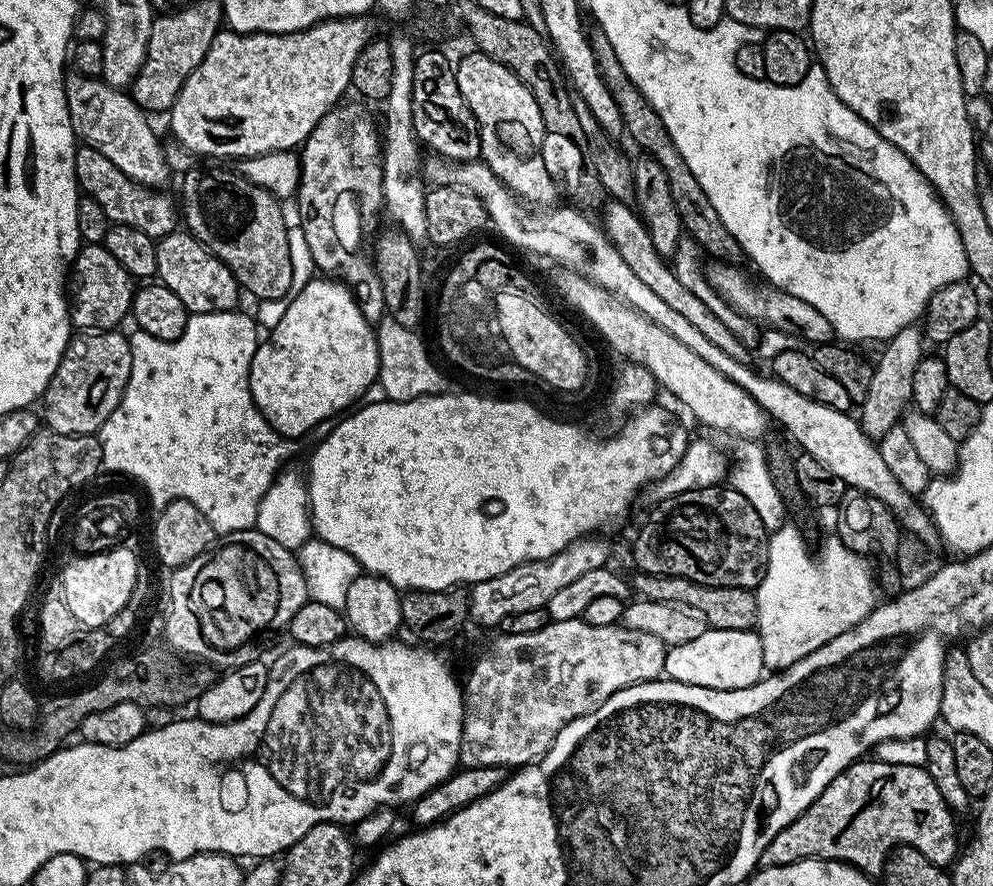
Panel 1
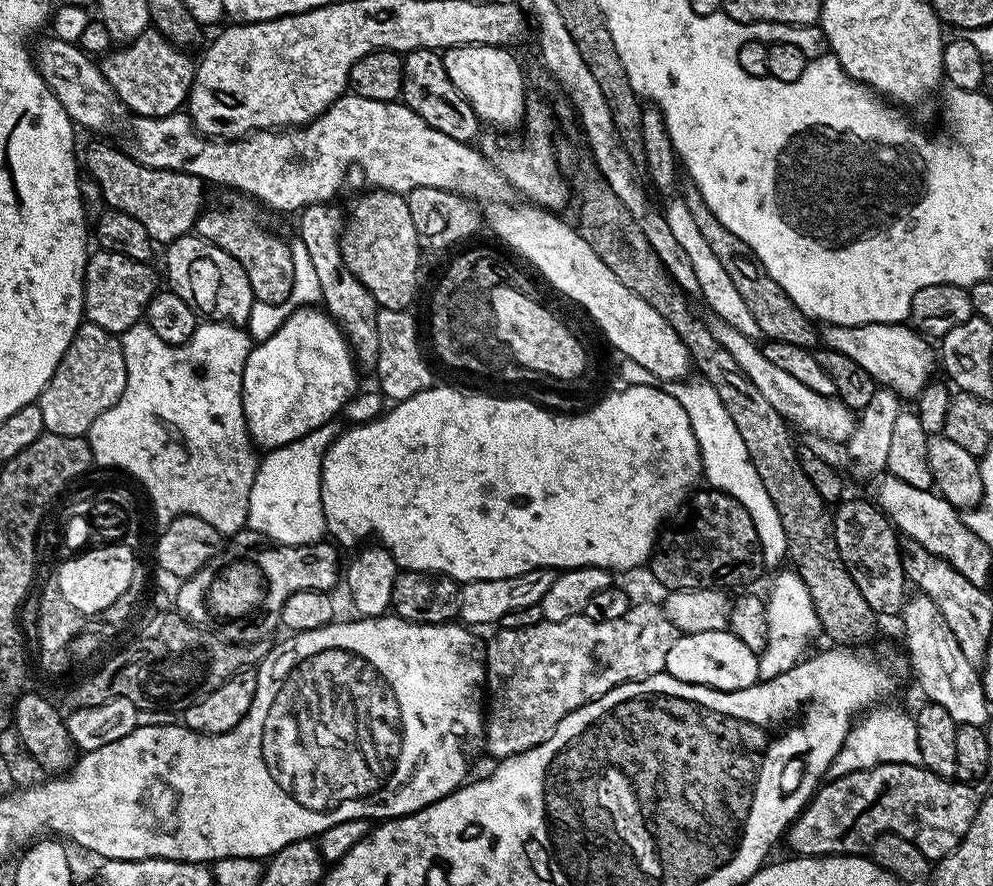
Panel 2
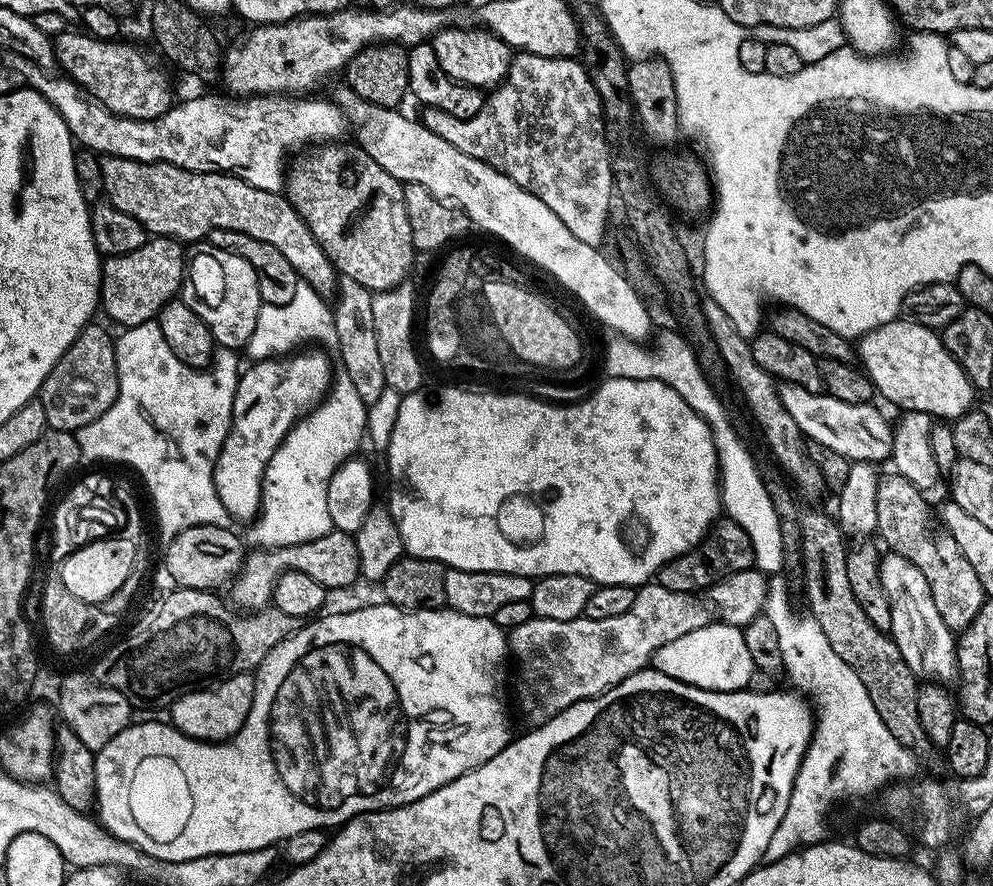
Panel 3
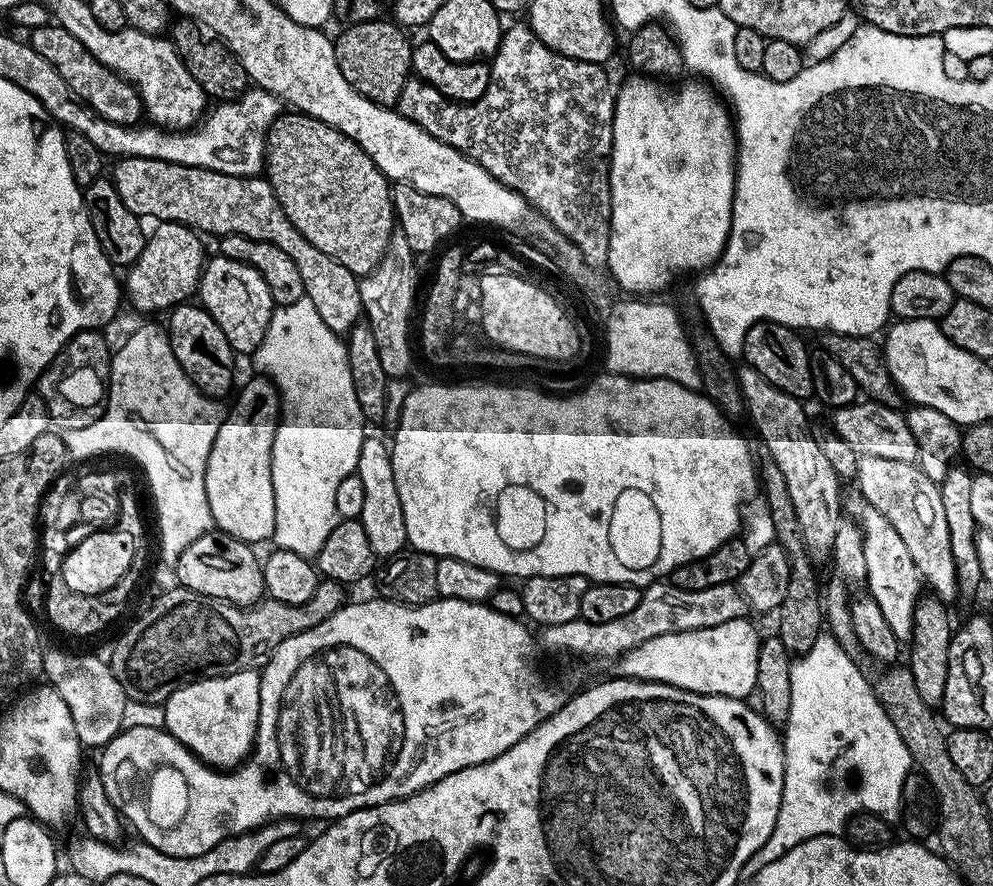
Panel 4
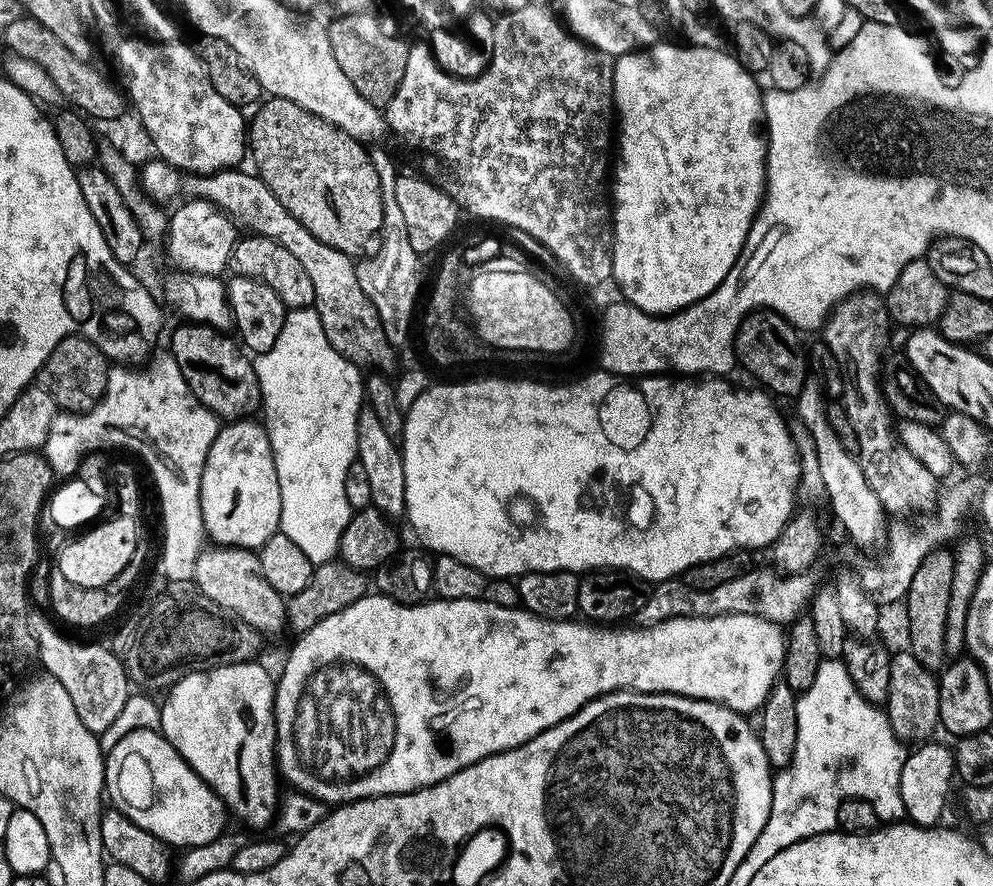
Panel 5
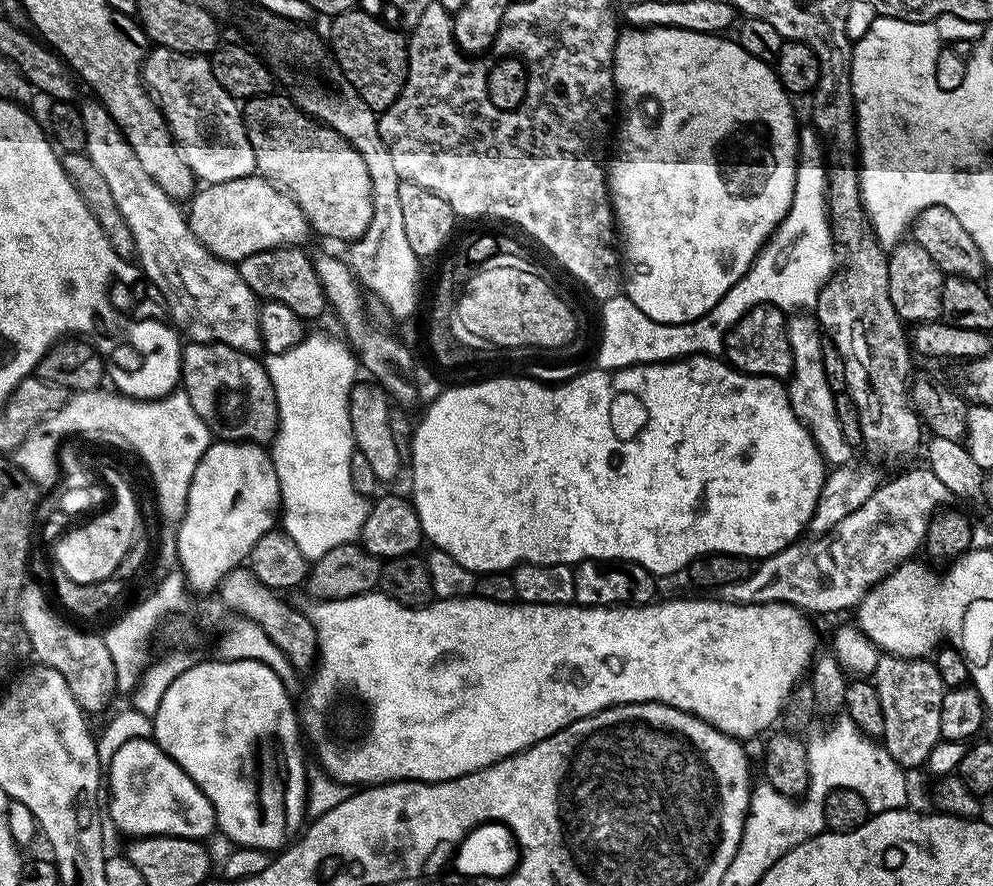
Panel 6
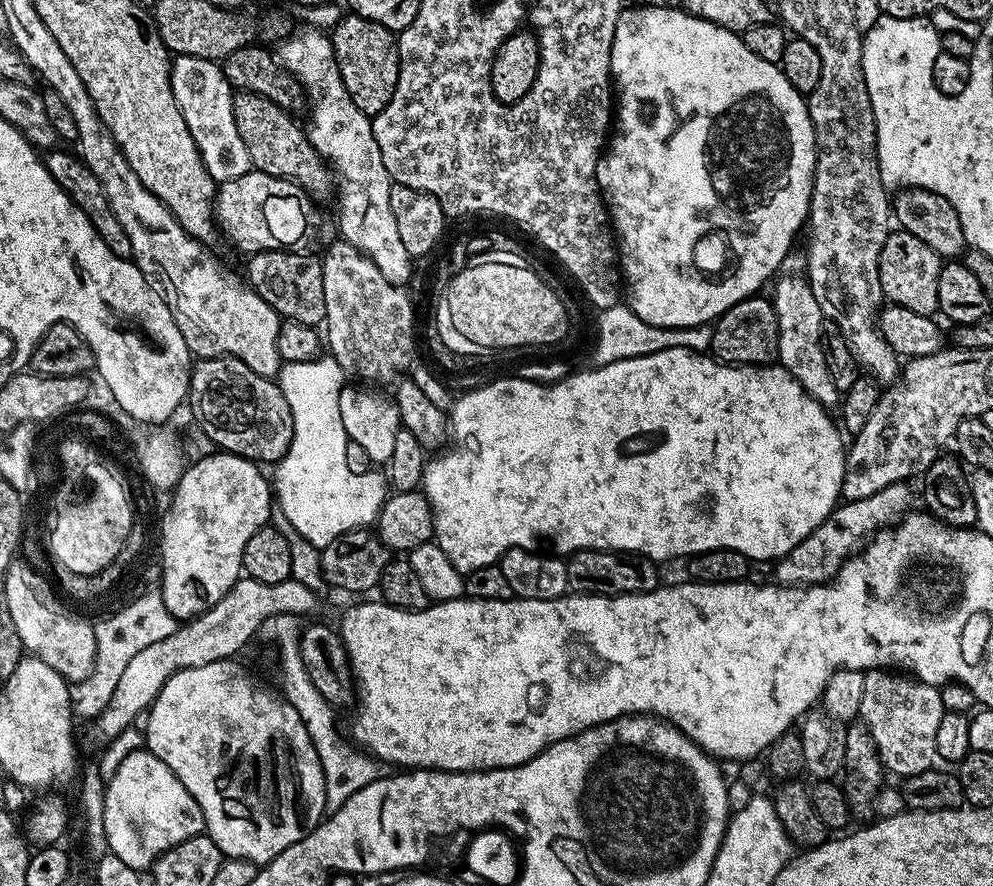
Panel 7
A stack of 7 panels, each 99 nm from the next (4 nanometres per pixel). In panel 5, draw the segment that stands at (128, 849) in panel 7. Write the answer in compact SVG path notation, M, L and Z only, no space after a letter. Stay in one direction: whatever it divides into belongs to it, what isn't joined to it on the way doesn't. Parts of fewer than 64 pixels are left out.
M151 728L126 734L118 746L107 749L104 786L111 807L173 849L197 848L225 831L226 809L220 795L183 760L166 737Z

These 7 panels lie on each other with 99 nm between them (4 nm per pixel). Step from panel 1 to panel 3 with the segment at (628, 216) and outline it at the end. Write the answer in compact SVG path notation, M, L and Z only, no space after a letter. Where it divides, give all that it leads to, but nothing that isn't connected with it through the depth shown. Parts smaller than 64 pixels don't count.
M781 383L779 385L779 397L782 404L789 411L791 418L797 423L808 440L816 441L822 446L827 446L836 454L848 459L853 463L882 464L889 461L893 450L893 427L887 422L885 416L874 406L875 403L867 404L841 402L828 393L810 392L797 384Z

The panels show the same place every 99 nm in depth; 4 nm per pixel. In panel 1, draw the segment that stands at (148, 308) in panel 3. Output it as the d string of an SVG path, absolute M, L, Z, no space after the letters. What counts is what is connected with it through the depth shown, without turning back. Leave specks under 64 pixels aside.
M84 244L76 253L74 261L74 272L76 268L76 297L73 295L70 300L70 315L72 326L76 330L112 330L125 319L129 319L132 311L132 294L134 291L134 277L106 250L103 244Z

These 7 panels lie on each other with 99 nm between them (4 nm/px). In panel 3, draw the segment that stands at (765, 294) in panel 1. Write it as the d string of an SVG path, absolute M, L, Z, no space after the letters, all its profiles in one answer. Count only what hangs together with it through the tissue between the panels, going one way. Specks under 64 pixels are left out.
M897 318L858 340L858 360L877 393L904 412L927 412L933 418L955 421L973 407L970 378L945 350L941 333L907 318Z

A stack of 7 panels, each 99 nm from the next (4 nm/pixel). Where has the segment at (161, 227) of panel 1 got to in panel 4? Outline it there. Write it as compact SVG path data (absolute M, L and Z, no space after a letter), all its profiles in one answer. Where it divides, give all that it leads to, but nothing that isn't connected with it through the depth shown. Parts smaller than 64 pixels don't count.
M125 156L117 159L115 164L116 169L110 172L112 185L118 190L118 198L122 198L136 216L153 216L156 222L169 220L185 224L201 234L213 232L216 238L245 236L270 242L294 258L294 266L298 266L298 274L302 274L305 297L314 302L314 310L318 310L322 322L326 322L332 332L346 334L361 319L364 303L358 277L302 236L293 222L287 220L266 179L218 174L214 170L137 156Z

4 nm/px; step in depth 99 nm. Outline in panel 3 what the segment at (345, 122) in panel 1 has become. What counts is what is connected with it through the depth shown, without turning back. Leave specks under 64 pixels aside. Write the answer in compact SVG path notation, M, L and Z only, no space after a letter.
M340 276L338 283L336 285L336 291L334 293L334 307L332 308L332 321L334 322L334 330L336 331L336 343L334 345L335 351L340 351L340 360L338 356L338 364L342 367L342 375L346 378L350 378L350 383L353 384L354 390L358 390L358 398L362 398L362 402L364 405L373 404L376 399L382 395L382 390L388 387L388 383L386 382L386 374L382 371L382 358L378 358L378 334L374 334L374 302L372 301L374 293L367 289L366 286L360 286L358 282L354 282L352 278L348 278L346 276Z

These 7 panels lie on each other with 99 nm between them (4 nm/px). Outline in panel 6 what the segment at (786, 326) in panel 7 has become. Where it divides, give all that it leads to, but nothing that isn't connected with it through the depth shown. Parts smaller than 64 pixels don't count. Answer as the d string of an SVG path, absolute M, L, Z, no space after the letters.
M812 314L793 315L788 322L788 337L792 355L792 374L786 380L790 406L829 465L851 465L854 446L846 442L846 434L842 434L842 426L838 426L837 393L832 391L830 382L826 382L826 366L822 366L822 346L826 340L819 320Z

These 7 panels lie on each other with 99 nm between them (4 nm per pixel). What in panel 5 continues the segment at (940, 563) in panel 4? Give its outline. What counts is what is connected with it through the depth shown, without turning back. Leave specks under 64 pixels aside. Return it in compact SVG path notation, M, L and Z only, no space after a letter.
M865 290L847 296L833 308L824 321L822 340L830 346L834 358L838 358L840 368L844 371L842 403L850 418L850 426L854 426L855 451L862 466L862 474L866 474L870 490L878 494L878 502L884 507L885 513L897 512L900 515L897 517L908 518L911 512L927 513L935 505L938 480L901 443L894 424L892 428L894 417L882 387L882 365L889 351L888 335L892 328L894 321L888 314L885 297Z

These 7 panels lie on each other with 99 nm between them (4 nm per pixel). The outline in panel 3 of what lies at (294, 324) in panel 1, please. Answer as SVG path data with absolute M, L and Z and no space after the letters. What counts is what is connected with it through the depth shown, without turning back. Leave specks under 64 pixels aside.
M297 350L279 358L257 360L241 371L234 394L232 425L214 470L218 498L222 498L222 506L226 506L233 521L255 521L260 511L264 471L270 458L274 458L274 450L278 450L290 429L303 420L332 387L334 360L324 352L327 351Z

